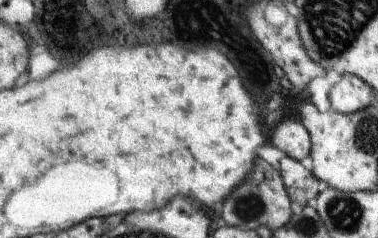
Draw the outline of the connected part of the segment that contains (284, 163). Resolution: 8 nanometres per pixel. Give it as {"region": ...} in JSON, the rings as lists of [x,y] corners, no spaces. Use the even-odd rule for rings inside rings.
{"region":[[[286,154],[280,159],[279,167],[292,202],[301,209],[307,207],[309,200],[319,196],[321,190],[316,173],[307,170],[299,160]]]}

